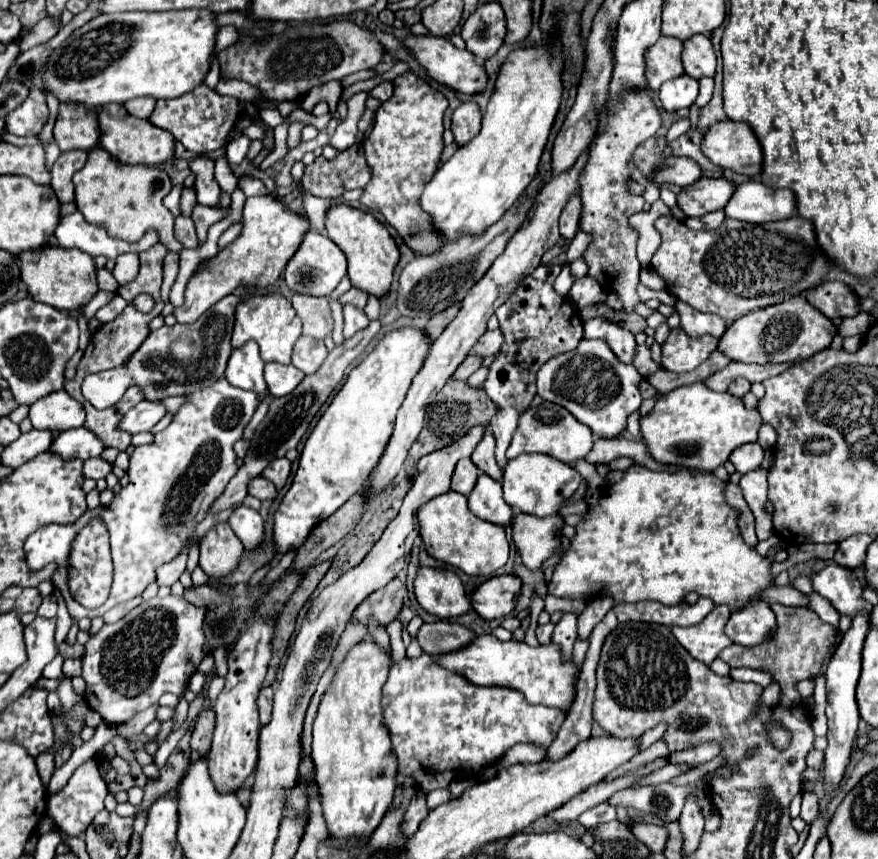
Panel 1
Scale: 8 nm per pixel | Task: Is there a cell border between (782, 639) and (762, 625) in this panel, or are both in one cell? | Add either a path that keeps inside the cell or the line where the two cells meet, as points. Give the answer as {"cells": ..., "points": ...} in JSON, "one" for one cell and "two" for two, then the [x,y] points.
{"cells":"two","points":[[733,643],[753,647],[754,645],[764,644],[770,639],[776,628],[776,616],[769,605]]}

